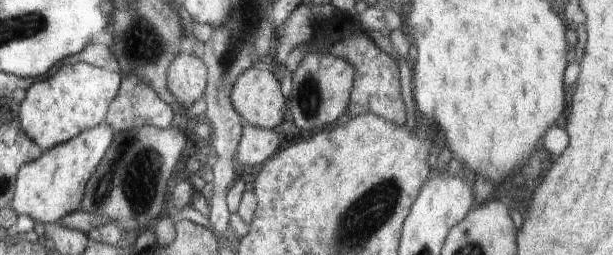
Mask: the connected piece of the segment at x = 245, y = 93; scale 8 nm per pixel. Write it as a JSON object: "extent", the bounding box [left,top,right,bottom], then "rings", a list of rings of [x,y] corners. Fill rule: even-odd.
{"extent":[230,67,288,129],"rings":[[[251,67],[240,74],[230,94],[234,109],[248,125],[271,129],[283,122],[288,102],[271,70]]]}

